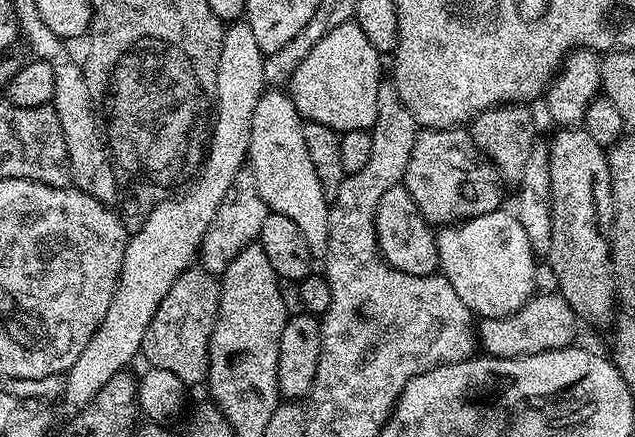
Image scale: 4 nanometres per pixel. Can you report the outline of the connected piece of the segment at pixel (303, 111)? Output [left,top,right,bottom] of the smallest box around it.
[288,20,384,132]

